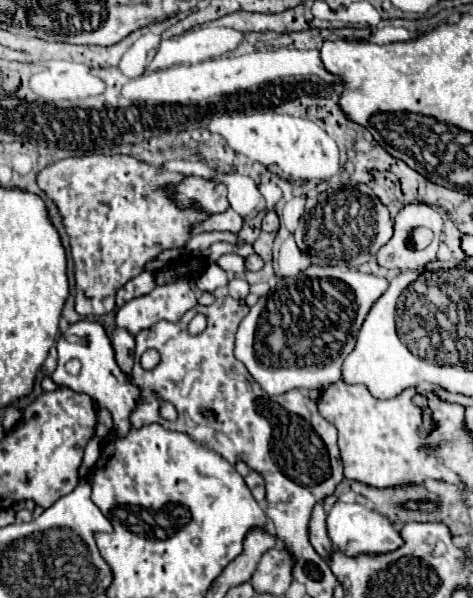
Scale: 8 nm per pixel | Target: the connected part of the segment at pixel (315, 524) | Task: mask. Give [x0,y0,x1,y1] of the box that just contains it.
[310,505,332,559]

